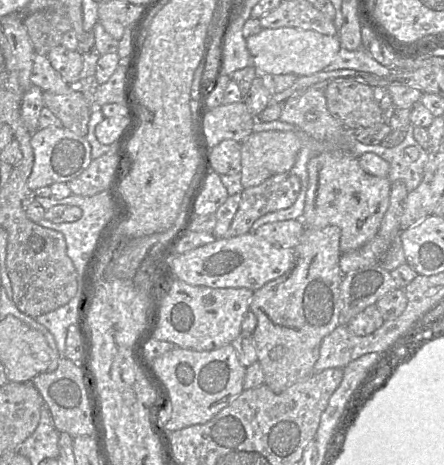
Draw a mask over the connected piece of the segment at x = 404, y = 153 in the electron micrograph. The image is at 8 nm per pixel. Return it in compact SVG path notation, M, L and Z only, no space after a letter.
M410 123L402 142L391 148L384 147L381 144L362 144L351 137L349 131L346 149L357 157L372 152L386 160L390 165L387 175L390 182L402 181L407 191L410 192L421 183L424 166L428 161L428 151L424 150L414 139L414 127Z

